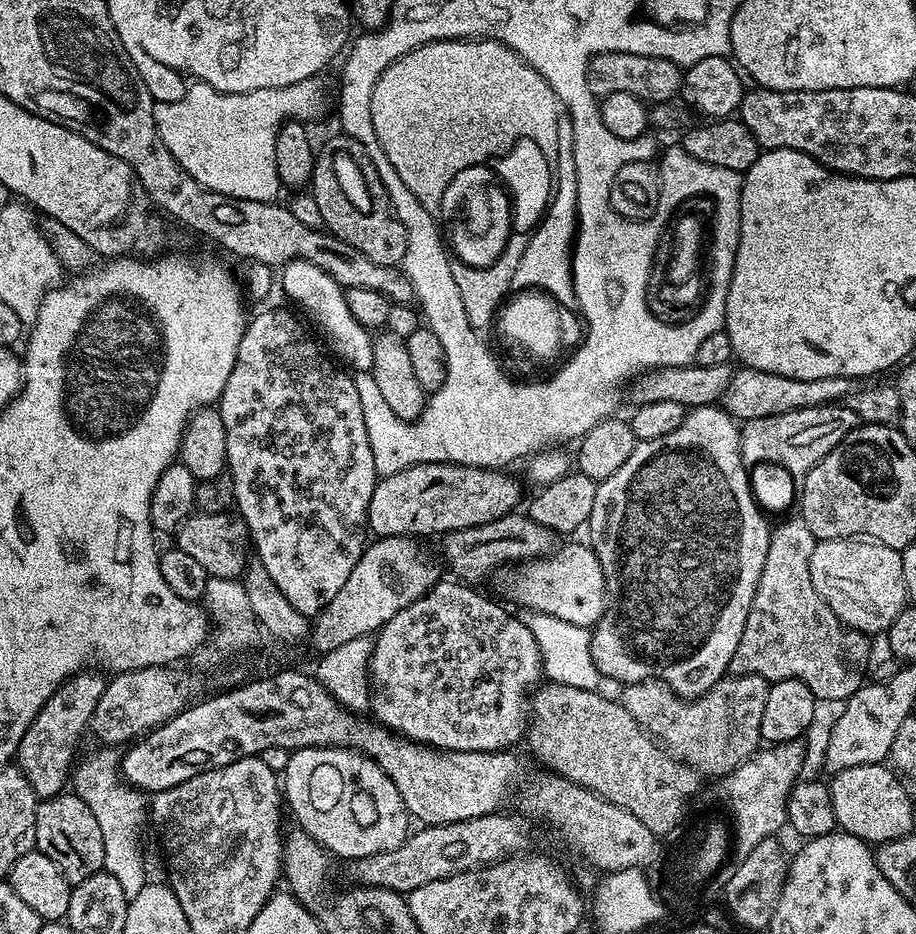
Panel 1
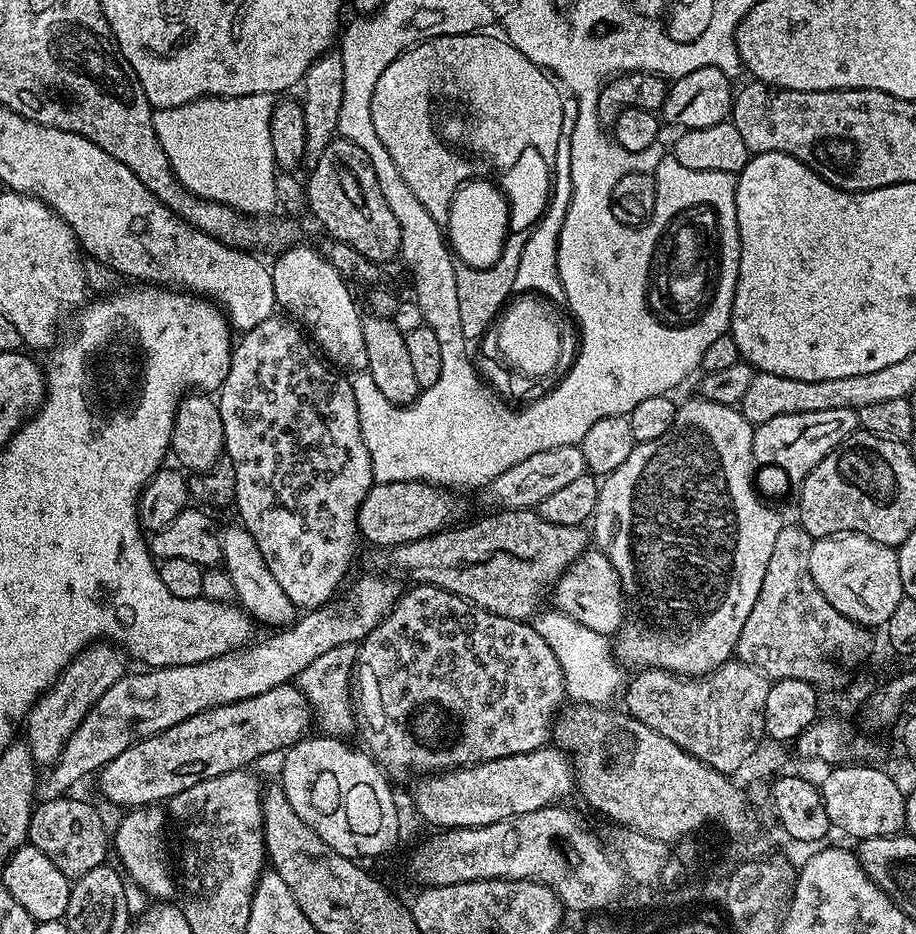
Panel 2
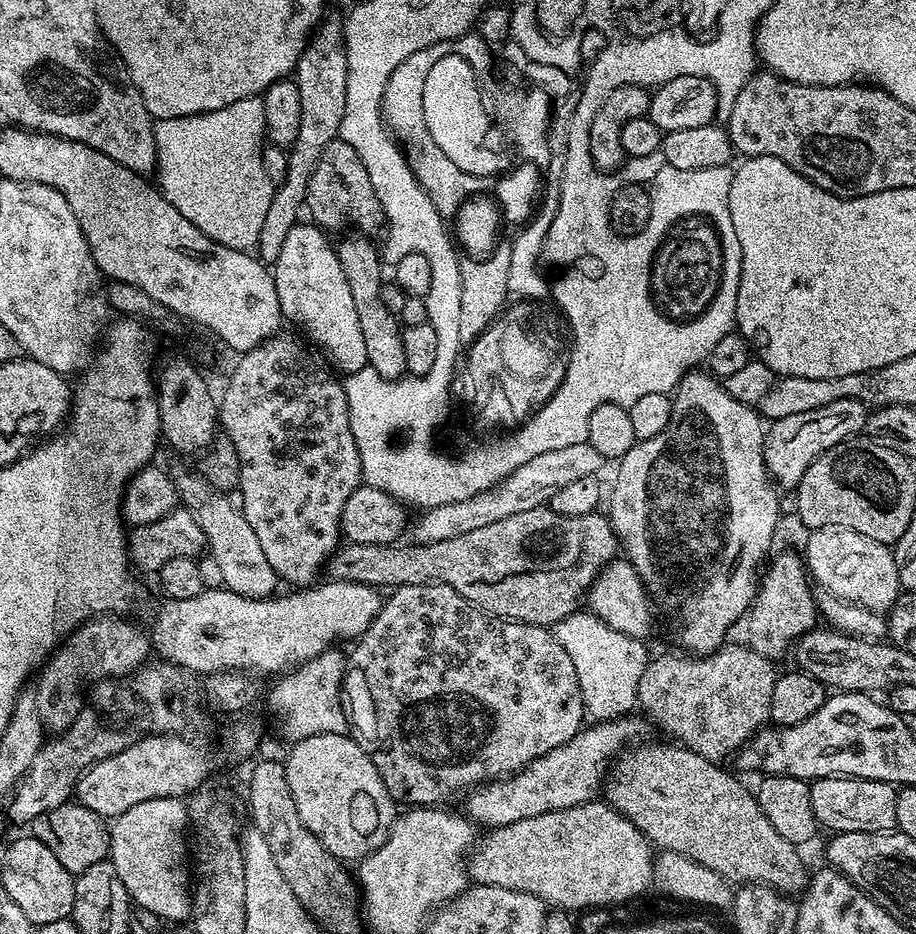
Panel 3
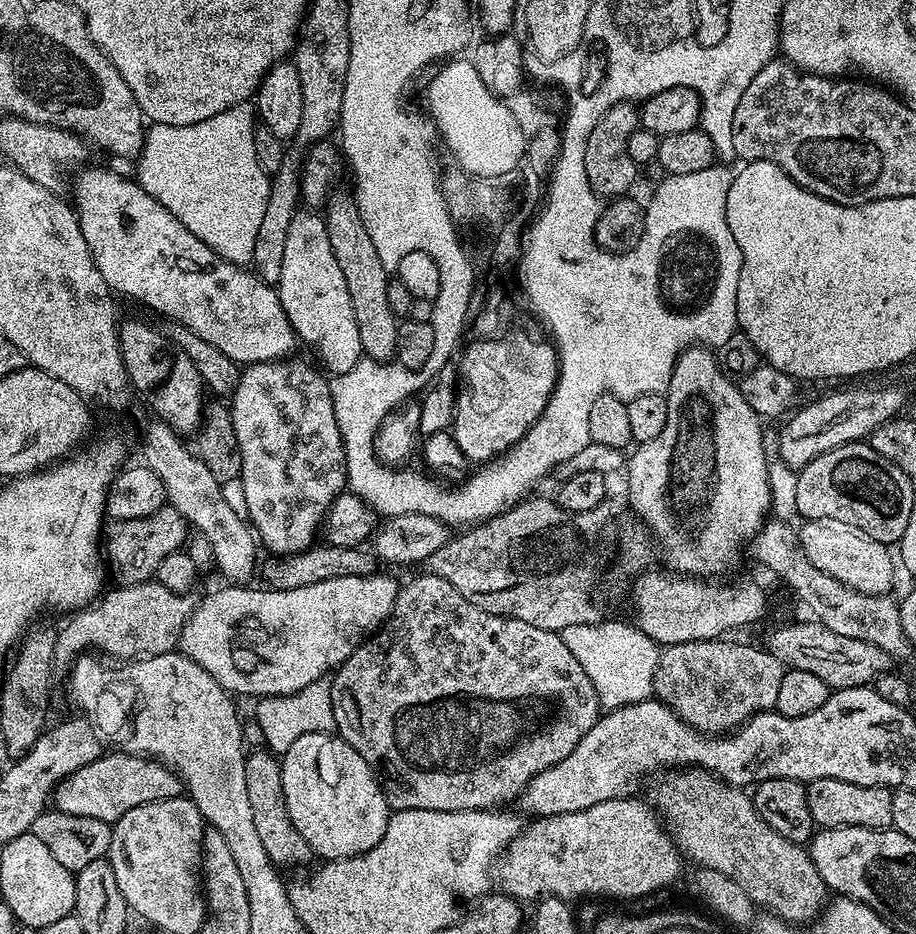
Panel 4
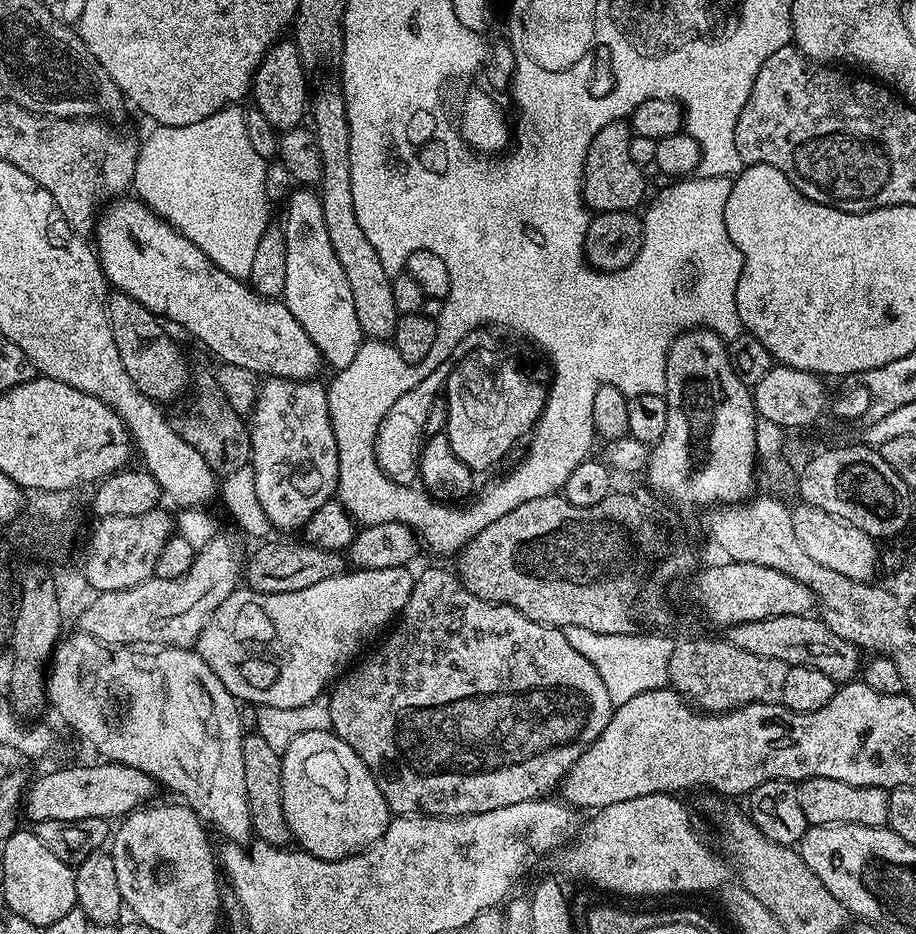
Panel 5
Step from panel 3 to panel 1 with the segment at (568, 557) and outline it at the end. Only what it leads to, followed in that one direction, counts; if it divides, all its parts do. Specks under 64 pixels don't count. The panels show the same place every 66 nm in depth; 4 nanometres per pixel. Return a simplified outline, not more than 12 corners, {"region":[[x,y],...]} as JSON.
{"region":[[514,511],[447,533],[461,582],[547,556],[551,530]]}

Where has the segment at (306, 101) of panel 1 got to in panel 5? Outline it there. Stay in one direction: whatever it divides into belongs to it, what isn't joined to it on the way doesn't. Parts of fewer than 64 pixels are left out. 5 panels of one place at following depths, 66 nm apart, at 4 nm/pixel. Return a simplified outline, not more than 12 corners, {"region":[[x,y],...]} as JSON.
{"region":[[245,109],[153,127],[132,188],[247,278],[265,160]]}

